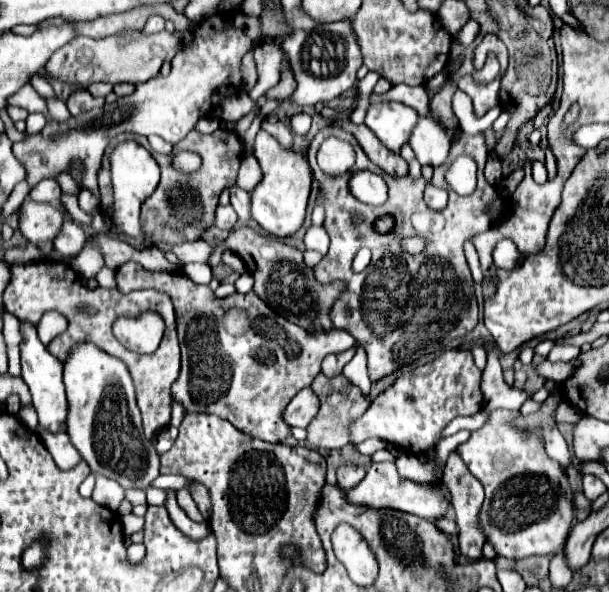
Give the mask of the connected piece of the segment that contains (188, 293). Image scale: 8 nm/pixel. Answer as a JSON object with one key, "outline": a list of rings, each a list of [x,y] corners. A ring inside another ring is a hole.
{"outline":[[[128,261],[116,269],[116,281],[120,293],[156,289],[172,297],[182,349],[182,369],[172,385],[172,397],[176,397],[186,413],[216,413],[242,433],[268,443],[280,443],[292,437],[290,425],[284,421],[282,413],[300,389],[312,385],[314,377],[320,373],[322,359],[328,353],[340,353],[356,345],[346,329],[308,333],[280,317],[254,293],[234,293],[226,299],[218,299],[208,285],[196,285],[190,277],[180,275],[180,271],[152,273]],[[230,307],[246,307],[254,319],[252,329],[242,337],[232,337],[222,329],[222,315]]]}

